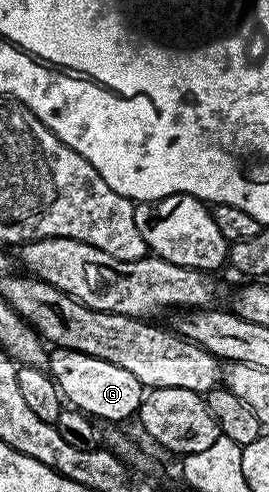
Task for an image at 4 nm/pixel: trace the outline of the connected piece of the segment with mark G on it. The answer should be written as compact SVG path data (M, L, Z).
M55 347L47 356L46 370L49 372L51 380L59 387L59 394L74 410L90 415L92 420L108 419L111 425L119 425L122 419L127 419L138 412L140 405L145 398L145 388L133 373L128 373L126 369L121 369L121 365L112 365L109 361L101 361L101 357L89 357L89 353L77 353L73 349Z

